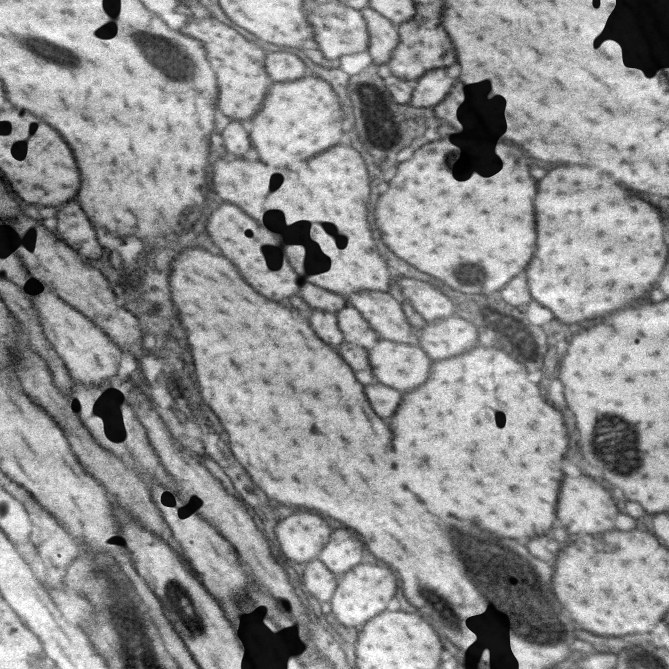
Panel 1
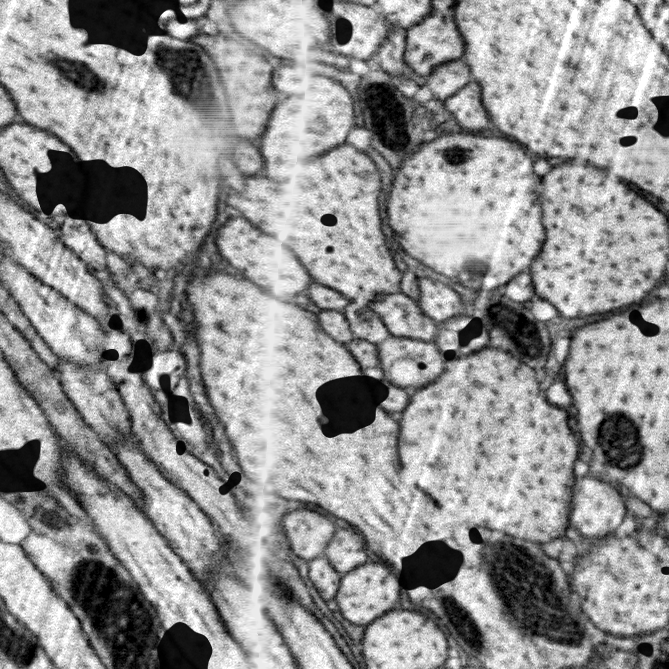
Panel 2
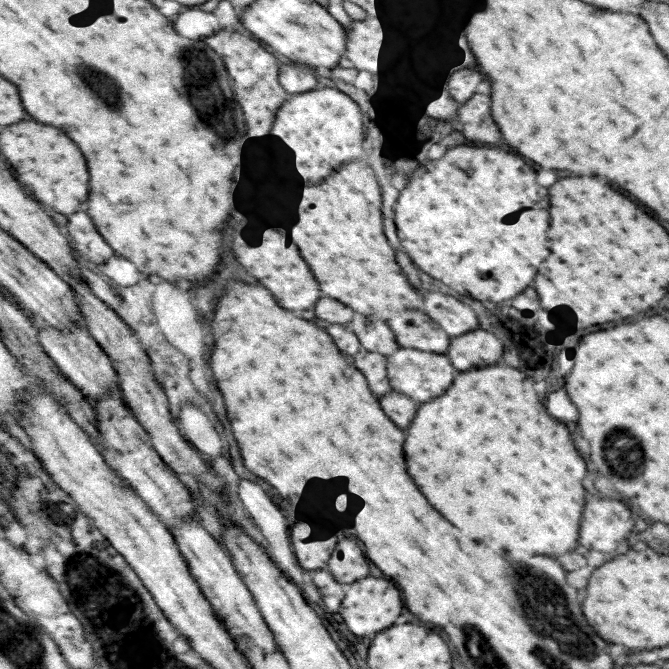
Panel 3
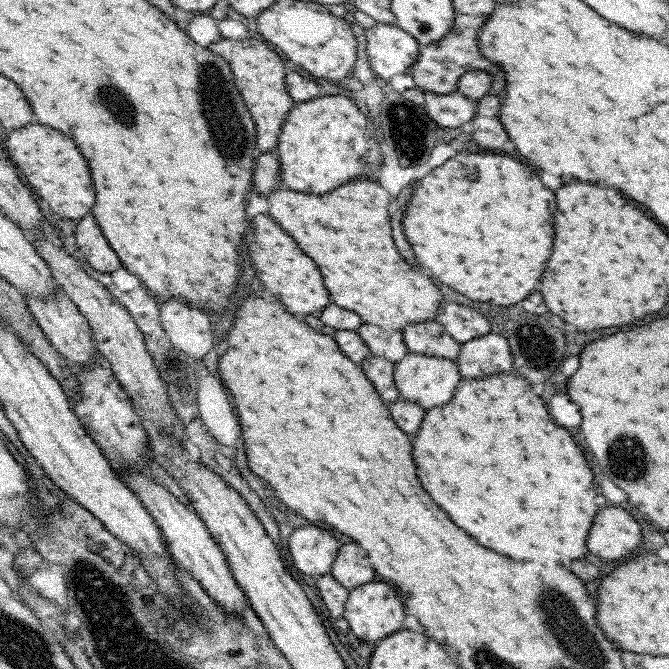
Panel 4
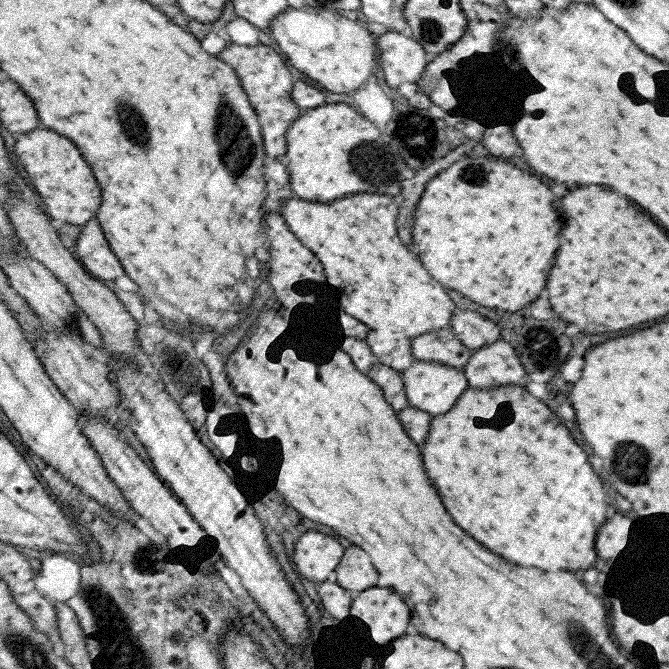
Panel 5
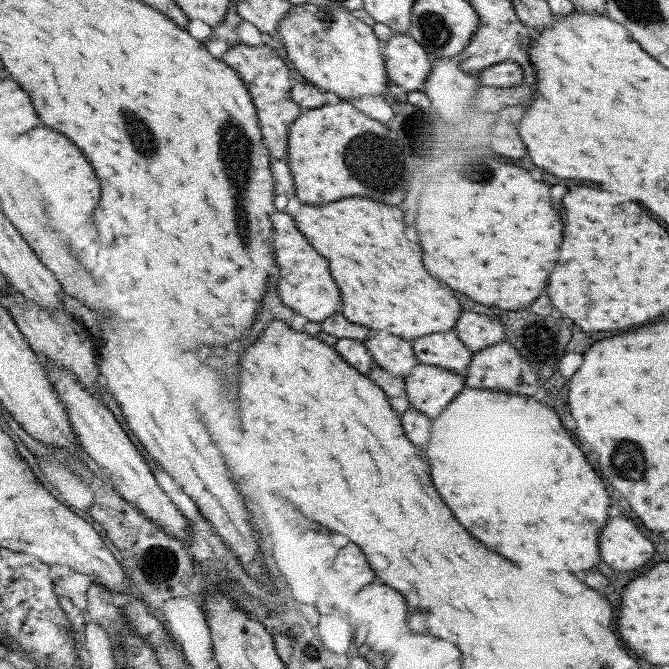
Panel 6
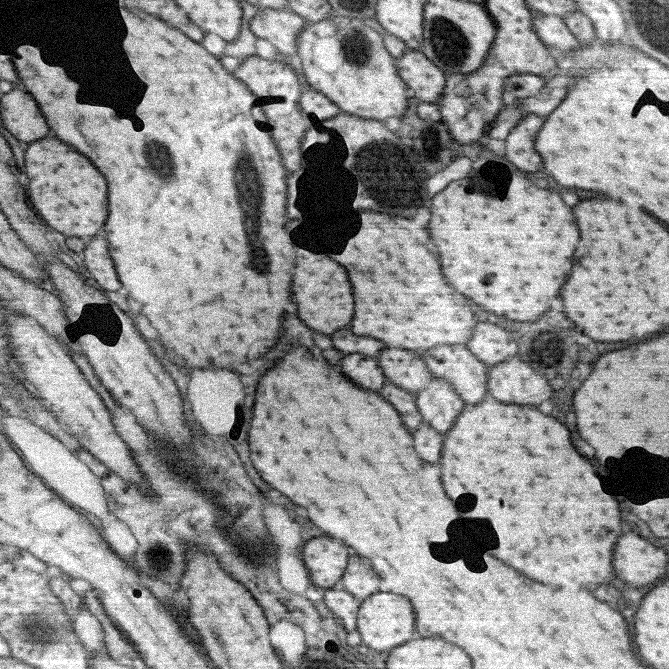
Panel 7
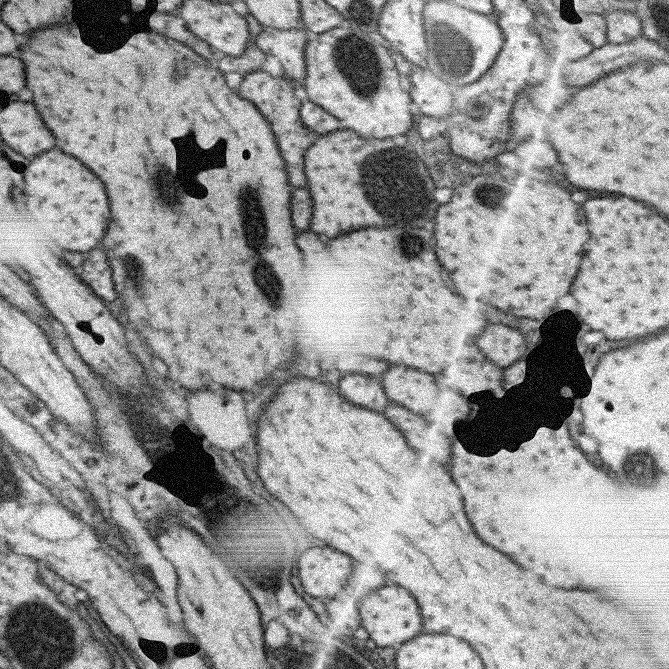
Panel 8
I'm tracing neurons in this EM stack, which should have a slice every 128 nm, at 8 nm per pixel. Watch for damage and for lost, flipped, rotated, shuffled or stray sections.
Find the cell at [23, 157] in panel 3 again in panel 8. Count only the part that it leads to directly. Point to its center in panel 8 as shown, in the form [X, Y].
[71, 204]

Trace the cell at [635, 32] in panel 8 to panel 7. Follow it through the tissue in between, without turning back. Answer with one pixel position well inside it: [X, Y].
[610, 23]

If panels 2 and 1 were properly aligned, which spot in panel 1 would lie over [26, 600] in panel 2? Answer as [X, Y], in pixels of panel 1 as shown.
[26, 593]

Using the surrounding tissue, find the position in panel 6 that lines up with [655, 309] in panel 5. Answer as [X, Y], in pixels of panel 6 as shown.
[650, 303]

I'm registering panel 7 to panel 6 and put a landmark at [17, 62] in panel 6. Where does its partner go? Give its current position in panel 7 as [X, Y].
[22, 68]

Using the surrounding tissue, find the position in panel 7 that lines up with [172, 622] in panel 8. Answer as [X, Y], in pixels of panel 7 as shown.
[175, 615]

